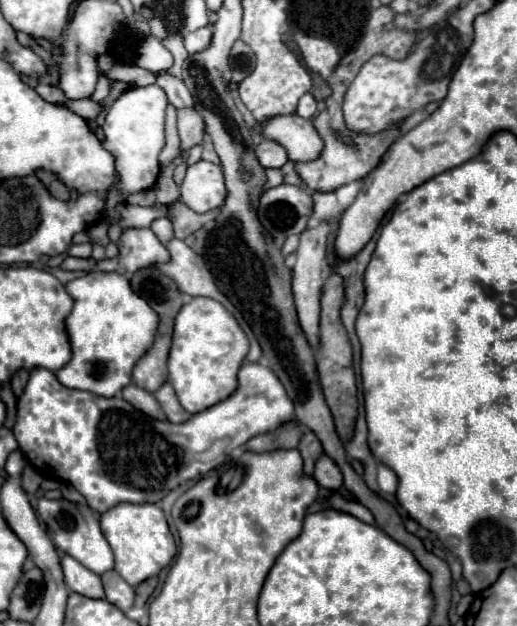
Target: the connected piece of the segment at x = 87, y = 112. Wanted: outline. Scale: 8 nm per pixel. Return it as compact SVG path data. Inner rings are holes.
M93 99L67 101L67 103L65 103L65 107L67 107L67 109L71 109L73 113L81 115L81 117L83 117L83 119L87 119L87 121L93 121L93 119L103 111L103 105L101 105L101 103L97 103L97 101L93 101Z

